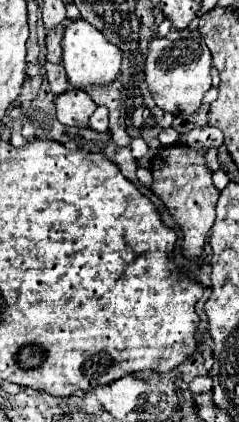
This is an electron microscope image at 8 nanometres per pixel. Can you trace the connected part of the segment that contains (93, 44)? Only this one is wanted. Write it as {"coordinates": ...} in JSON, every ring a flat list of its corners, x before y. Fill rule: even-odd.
{"coordinates":[[69,20,63,34,63,66,67,70,67,78,73,88,85,86,105,86,119,76,121,66,121,50,111,44,95,26,85,20]]}

